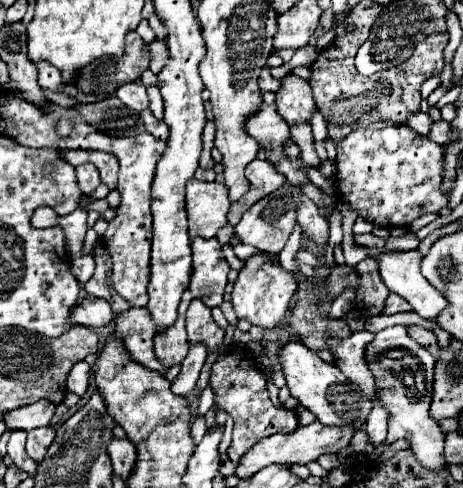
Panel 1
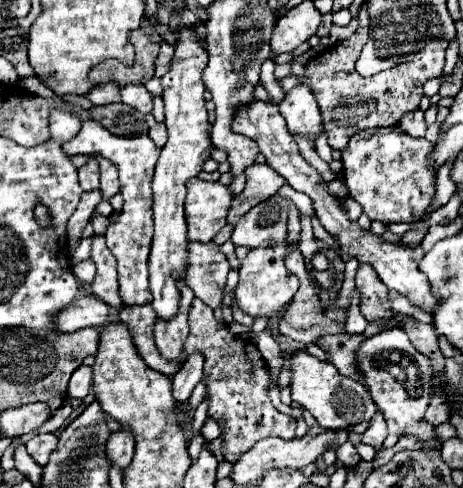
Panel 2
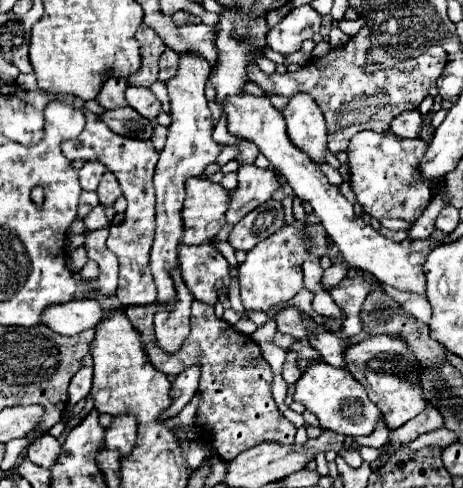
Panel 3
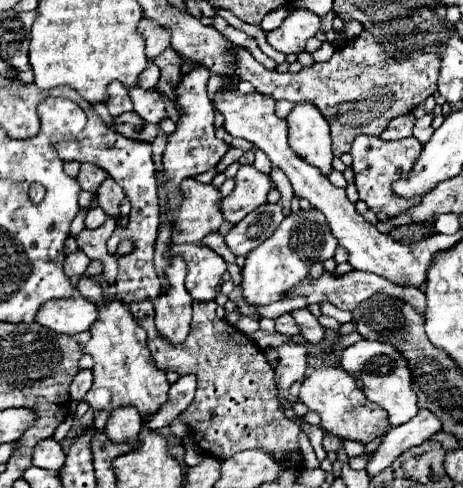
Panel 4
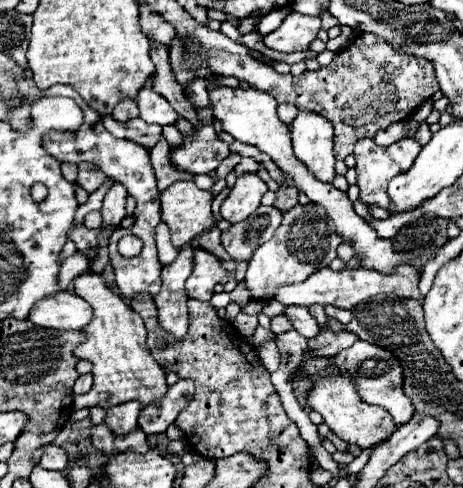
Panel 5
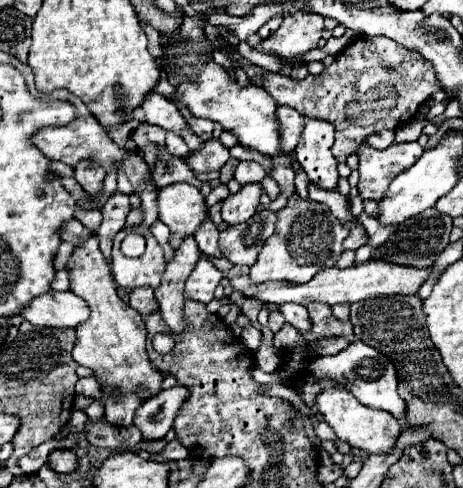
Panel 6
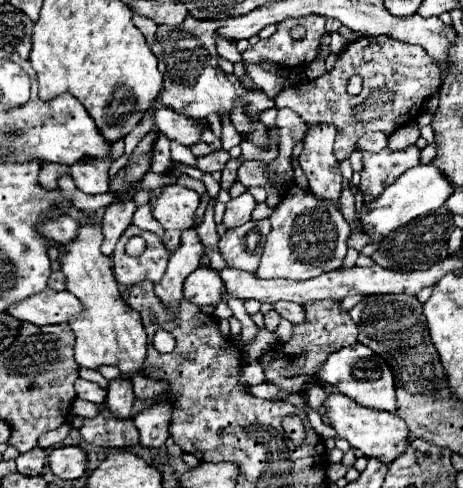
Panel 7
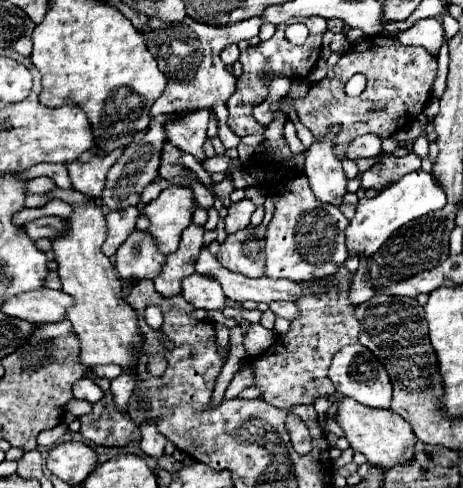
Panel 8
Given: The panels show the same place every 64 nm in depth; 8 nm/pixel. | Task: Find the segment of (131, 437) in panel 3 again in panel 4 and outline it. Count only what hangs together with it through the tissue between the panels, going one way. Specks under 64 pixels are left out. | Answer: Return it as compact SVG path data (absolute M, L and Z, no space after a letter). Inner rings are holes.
M118 408L110 414L110 420L104 428L104 434L114 444L134 444L138 440L138 430L142 426L142 418L136 408Z

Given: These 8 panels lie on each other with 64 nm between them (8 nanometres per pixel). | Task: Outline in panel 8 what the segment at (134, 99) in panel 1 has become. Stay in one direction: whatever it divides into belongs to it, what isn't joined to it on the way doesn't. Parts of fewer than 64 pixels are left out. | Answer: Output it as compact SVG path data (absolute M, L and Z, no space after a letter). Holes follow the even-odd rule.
M198 110L198 112L192 112L188 116L164 114L166 120L172 120L172 124L168 124L168 142L184 152L190 152L200 162L206 160L206 156L202 152L202 144L206 140L210 112L210 110L204 110L204 112Z

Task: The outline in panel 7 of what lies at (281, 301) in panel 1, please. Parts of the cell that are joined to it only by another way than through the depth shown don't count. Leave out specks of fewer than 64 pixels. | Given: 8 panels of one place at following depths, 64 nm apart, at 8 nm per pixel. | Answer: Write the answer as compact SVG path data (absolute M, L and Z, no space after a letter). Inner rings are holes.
M292 184L286 188L286 194L270 216L270 224L272 232L266 238L260 268L254 276L284 276L292 280L308 280L342 266L342 260L348 250L346 240L350 236L350 226L342 218L340 210L336 210L326 200L318 200L312 192L302 192L296 184Z

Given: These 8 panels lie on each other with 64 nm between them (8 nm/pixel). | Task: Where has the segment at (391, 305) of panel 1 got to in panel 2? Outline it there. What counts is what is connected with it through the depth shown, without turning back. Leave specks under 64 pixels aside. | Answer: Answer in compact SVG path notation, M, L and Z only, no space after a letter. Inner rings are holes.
M390 292L390 300L392 300L392 312L394 312L394 314L406 314L406 316L412 316L412 318L416 318L416 320L420 320L420 322L432 324L432 316L430 316L428 312L424 312L424 310L420 310L418 306L410 304L408 298L400 296L398 292Z

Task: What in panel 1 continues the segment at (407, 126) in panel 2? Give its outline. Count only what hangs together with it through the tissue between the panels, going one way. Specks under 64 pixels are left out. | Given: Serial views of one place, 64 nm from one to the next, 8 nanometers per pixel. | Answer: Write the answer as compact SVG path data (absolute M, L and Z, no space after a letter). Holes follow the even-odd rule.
M416 112L416 114L412 114L410 118L408 118L408 122L406 122L414 132L418 132L418 134L422 134L422 136L426 136L428 132L430 132L430 128L432 128L432 124L434 124L434 120L428 116L428 114L424 114L424 112Z

